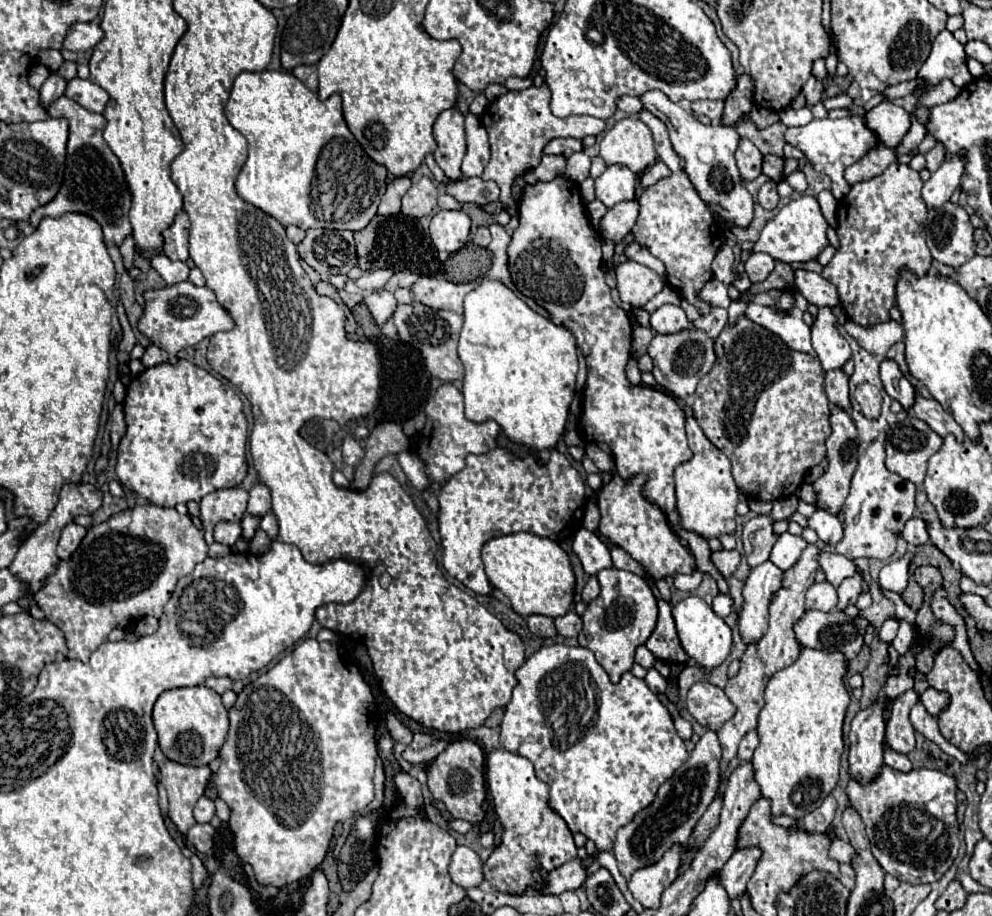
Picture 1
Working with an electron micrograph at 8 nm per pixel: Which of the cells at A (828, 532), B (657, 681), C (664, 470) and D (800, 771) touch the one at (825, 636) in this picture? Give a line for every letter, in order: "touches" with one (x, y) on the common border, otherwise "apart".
A: apart
B: apart
C: apart
D: touches (826, 651)

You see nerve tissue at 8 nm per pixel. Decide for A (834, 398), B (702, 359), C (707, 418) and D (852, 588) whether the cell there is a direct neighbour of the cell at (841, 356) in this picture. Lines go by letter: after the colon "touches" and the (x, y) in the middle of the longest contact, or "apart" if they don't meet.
A: touches (834, 369)
B: apart
C: touches (820, 363)
D: apart

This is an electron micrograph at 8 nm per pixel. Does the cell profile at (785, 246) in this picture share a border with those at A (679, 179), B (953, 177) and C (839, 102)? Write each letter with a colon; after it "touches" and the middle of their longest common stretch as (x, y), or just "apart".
A: apart
B: apart
C: apart

